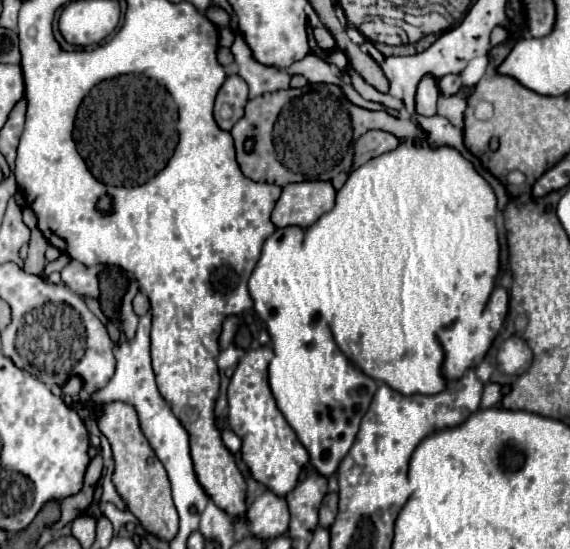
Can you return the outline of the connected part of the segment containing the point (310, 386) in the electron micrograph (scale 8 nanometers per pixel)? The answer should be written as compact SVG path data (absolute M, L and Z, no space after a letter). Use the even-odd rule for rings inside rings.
M401 140L395 150L385 152L377 158L371 158L363 166L355 168L349 174L347 182L337 192L335 208L331 212L323 214L313 226L306 229L289 226L289 228L283 228L283 230L275 230L265 240L261 258L259 258L255 270L249 278L249 294L255 302L255 312L259 314L259 318L265 320L271 342L273 342L275 356L269 362L269 386L273 390L273 396L275 396L275 402L277 402L279 410L287 418L289 426L297 432L301 444L307 448L311 466L321 476L329 478L331 474L335 474L341 460L347 456L349 448L353 446L359 424L361 424L363 416L367 414L367 410L371 406L371 400L377 392L375 380L391 386L393 390L399 390L401 394L407 394L407 396L409 394L433 396L433 394L439 394L439 392L445 390L445 386L447 386L447 380L443 376L443 358L445 358L445 354L443 354L443 350L437 342L437 330L441 330L441 328L445 328L453 322L473 324L471 323L471 313L459 316L461 308L469 306L471 310L483 310L485 304L489 302L489 296L491 296L491 292L495 288L495 282L497 282L497 276L499 276L499 240L497 240L497 230L495 230L495 224L493 224L495 214L497 214L497 198L495 198L495 192L493 192L491 184L475 170L475 166L467 158L461 156L459 150L455 150L451 146L429 146L429 144L417 146L413 142L403 142ZM322 270L325 270L325 275L319 275ZM351 362L355 362L371 378L367 378Z

